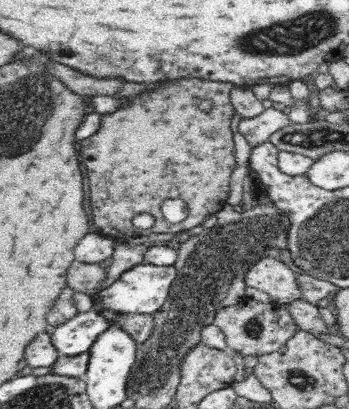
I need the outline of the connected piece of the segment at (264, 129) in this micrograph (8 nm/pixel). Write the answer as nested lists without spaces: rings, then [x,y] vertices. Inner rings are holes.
[[[265,109],[261,115],[256,117],[241,117],[238,121],[238,133],[246,139],[250,149],[256,149],[258,145],[269,141],[269,137],[281,127],[288,125],[291,121],[284,113],[276,109]]]

